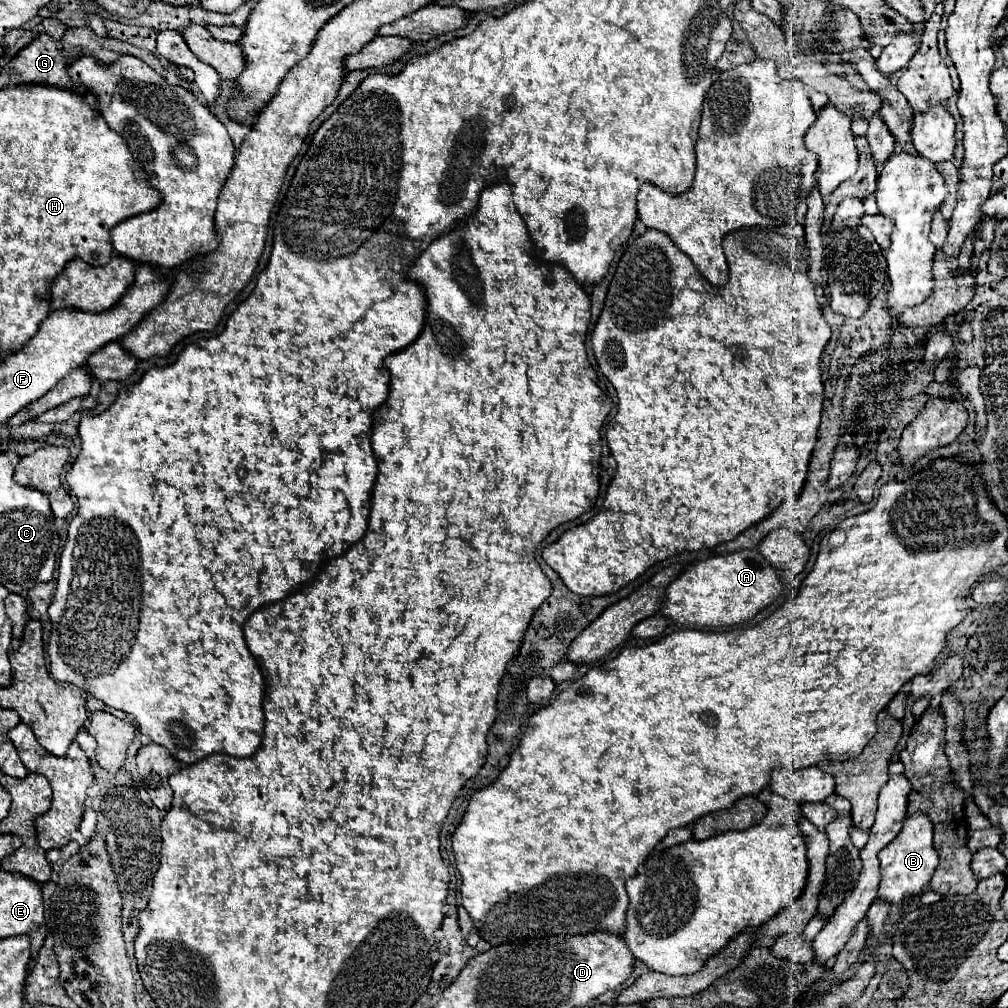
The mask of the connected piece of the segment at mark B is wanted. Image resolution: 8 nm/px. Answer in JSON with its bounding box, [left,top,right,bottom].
[879,814,939,904]

